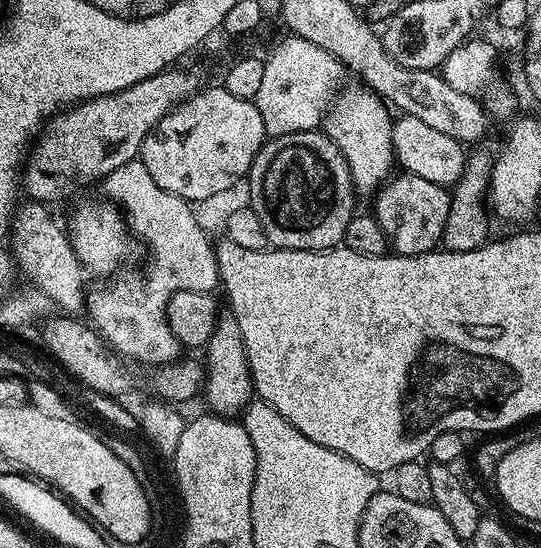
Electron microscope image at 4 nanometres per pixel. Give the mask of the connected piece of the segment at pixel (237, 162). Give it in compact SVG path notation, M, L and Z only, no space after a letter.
M221 86L203 87L185 100L164 117L144 138L144 146L140 153L142 165L152 174L156 186L168 190L168 194L176 194L191 202L210 200L221 192L226 192L237 180L247 179L252 162L268 137L264 118L260 114L257 103L253 100L235 98Z

